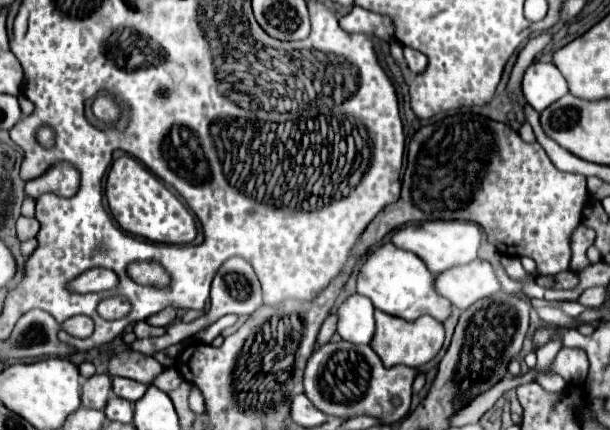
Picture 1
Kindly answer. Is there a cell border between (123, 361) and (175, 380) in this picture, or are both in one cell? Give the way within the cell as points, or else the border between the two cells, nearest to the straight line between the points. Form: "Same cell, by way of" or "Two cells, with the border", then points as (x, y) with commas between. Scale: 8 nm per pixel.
Two cells, with the border (151, 385), (151, 383), (155, 380), (155, 377), (159, 376), (160, 372), (162, 372), (162, 370), (164, 370), (165, 368)

